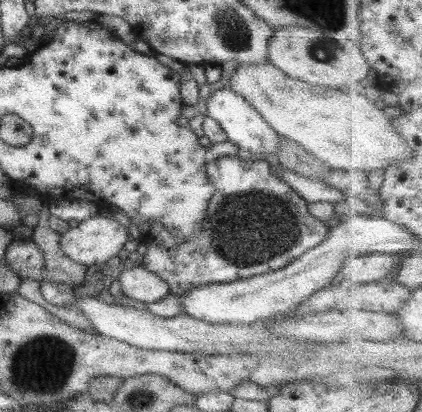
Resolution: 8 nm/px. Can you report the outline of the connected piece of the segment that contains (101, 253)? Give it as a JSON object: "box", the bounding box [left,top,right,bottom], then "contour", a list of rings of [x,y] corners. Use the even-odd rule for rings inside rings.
{"box":[60,215,130,266],"contour":[[[96,215],[62,234],[60,247],[66,257],[86,266],[104,264],[130,240],[126,220]]]}

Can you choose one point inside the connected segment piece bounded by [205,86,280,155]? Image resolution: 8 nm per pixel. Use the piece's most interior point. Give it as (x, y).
(245, 126)

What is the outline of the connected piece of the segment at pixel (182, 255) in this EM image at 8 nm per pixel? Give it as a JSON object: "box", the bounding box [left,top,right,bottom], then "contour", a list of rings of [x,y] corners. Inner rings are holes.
{"box":[141,155,331,296],"contour":[[[239,155],[220,156],[207,163],[205,169],[215,187],[215,194],[209,201],[199,234],[183,242],[168,232],[164,225],[152,222],[150,230],[141,238],[141,242],[148,246],[142,258],[143,267],[159,274],[169,284],[171,296],[184,295],[188,289],[198,285],[231,283],[284,268],[329,236],[331,223],[321,222],[312,216],[308,209],[309,203],[284,180],[272,176],[266,160],[254,162],[245,161]]]}

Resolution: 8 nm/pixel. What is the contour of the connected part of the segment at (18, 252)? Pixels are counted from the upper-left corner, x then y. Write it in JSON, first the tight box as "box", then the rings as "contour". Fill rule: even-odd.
{"box":[6,239,44,281],"contour":[[[14,239],[8,246],[6,262],[21,279],[44,281],[44,256],[32,241]]]}

